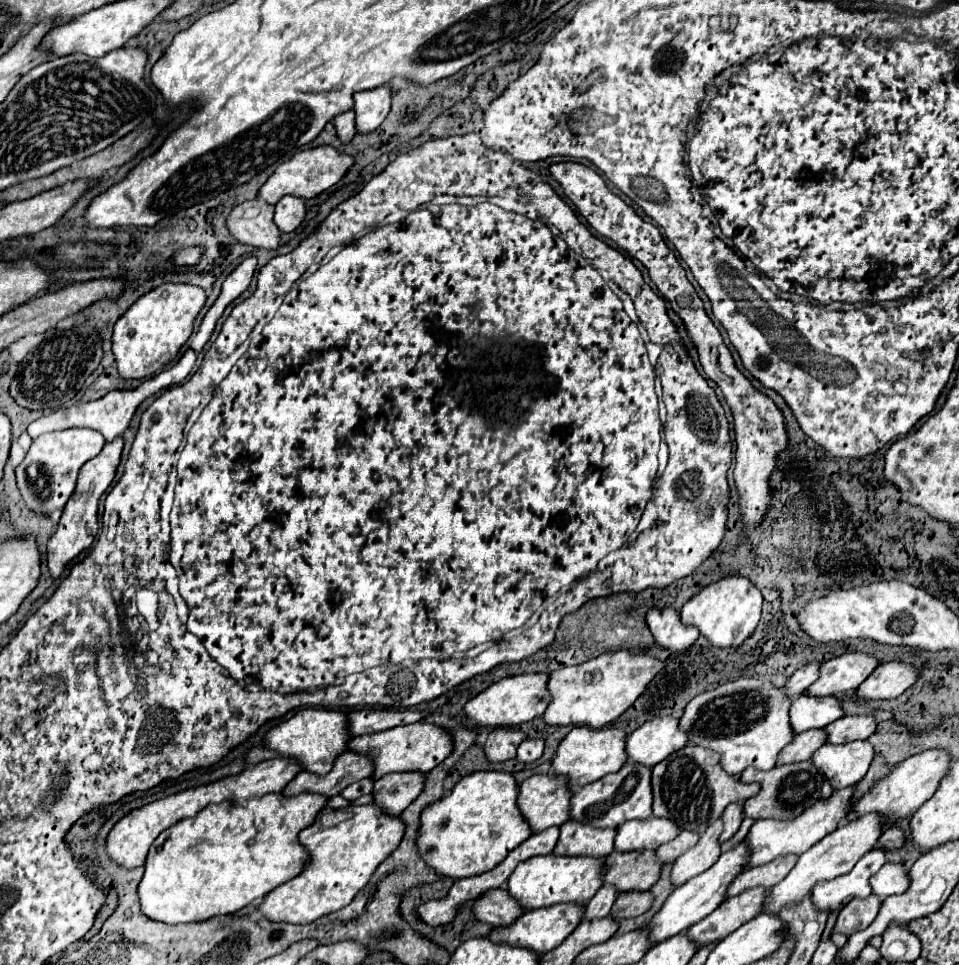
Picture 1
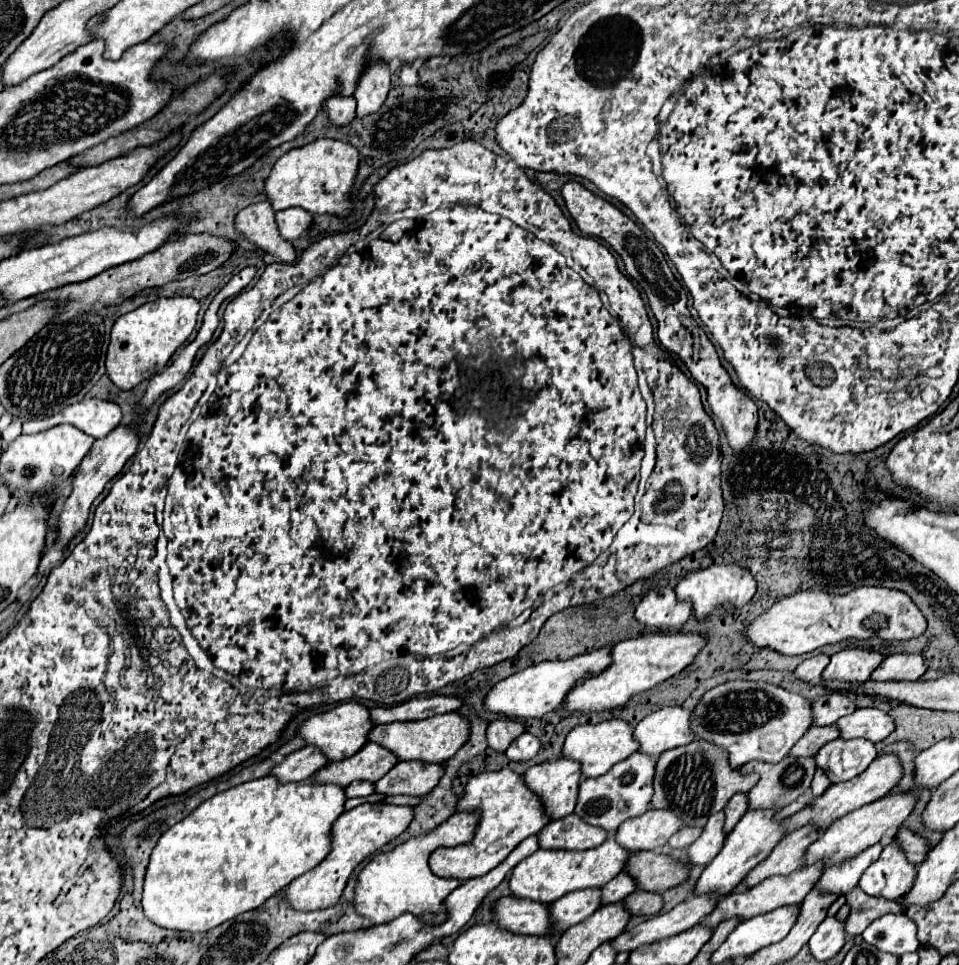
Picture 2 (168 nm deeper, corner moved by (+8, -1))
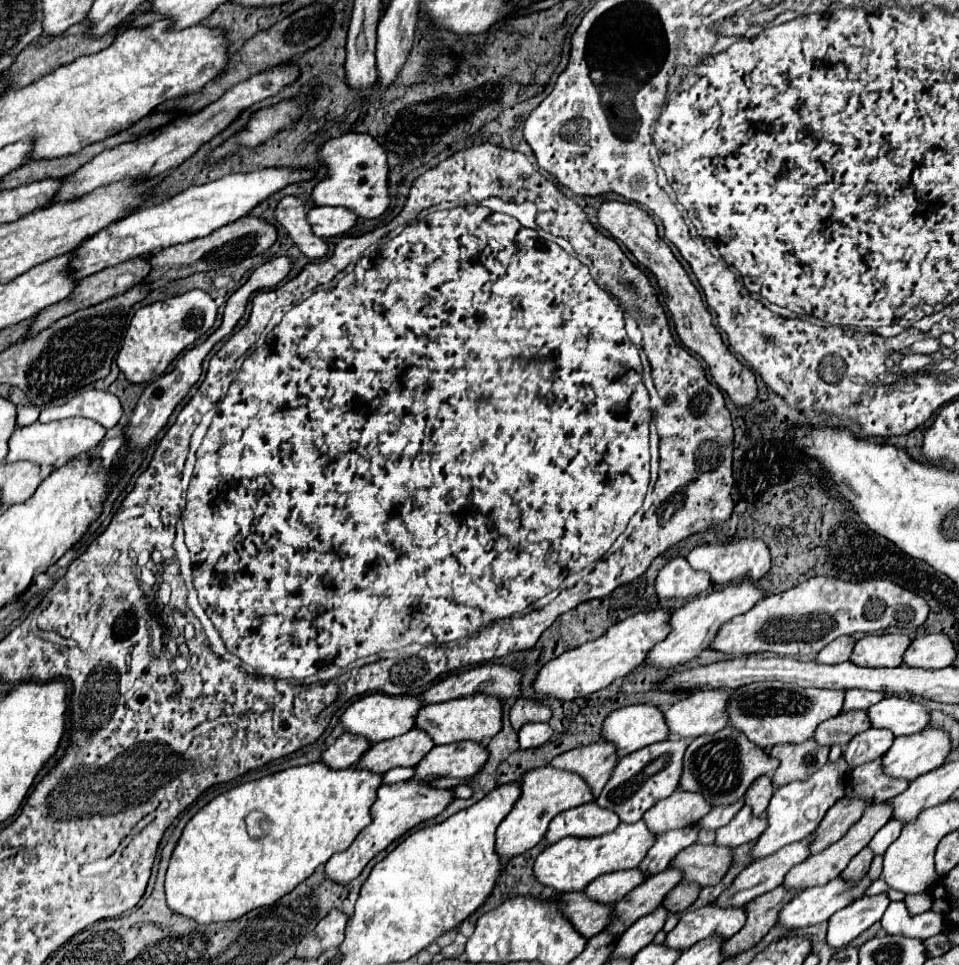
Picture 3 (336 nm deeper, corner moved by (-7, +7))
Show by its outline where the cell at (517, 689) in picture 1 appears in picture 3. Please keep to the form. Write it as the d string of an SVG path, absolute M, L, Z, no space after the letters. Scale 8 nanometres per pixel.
M653 609L653 611L641 611L635 613L607 629L605 635L601 635L595 641L587 641L577 649L565 651L561 657L549 661L537 675L533 687L537 695L553 695L557 699L575 699L589 693L595 693L603 687L609 687L615 679L623 679L625 675L633 673L645 663L647 653L653 649L655 643L663 641L667 633L671 631L667 621L671 619L671 609Z

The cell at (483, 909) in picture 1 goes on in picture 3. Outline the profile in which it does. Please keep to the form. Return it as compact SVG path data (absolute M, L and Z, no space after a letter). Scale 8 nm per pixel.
M583 891L563 893L563 913L569 917L573 927L587 939L605 931L613 921L613 905L603 905L589 899Z

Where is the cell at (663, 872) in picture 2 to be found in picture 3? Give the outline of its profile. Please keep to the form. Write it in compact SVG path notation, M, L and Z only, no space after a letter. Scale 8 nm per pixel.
M695 843L683 849L671 867L679 867L683 871L683 879L705 885L717 885L733 863L733 849L719 845L701 845Z

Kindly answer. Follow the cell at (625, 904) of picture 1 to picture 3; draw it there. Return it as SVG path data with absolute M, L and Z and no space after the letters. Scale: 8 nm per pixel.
M679 883L663 901L663 907L669 911L669 913L681 913L685 911L689 905L695 903L695 899L699 897L699 891L701 887L699 885L693 885L693 883Z

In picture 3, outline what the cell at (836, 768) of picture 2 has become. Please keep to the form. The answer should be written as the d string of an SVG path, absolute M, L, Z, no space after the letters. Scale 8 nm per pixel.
M867 729L859 735L855 735L847 747L845 747L845 759L851 767L859 767L867 761L873 761L887 753L887 749L893 745L895 735L889 729Z

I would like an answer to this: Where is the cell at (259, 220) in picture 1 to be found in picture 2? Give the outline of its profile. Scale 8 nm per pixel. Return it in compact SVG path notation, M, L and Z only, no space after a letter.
M266 201L252 203L246 209L242 209L234 219L234 227L246 241L272 253L280 261L284 263L294 261L296 257L294 247L292 243L280 237L276 221L274 221L274 209Z

